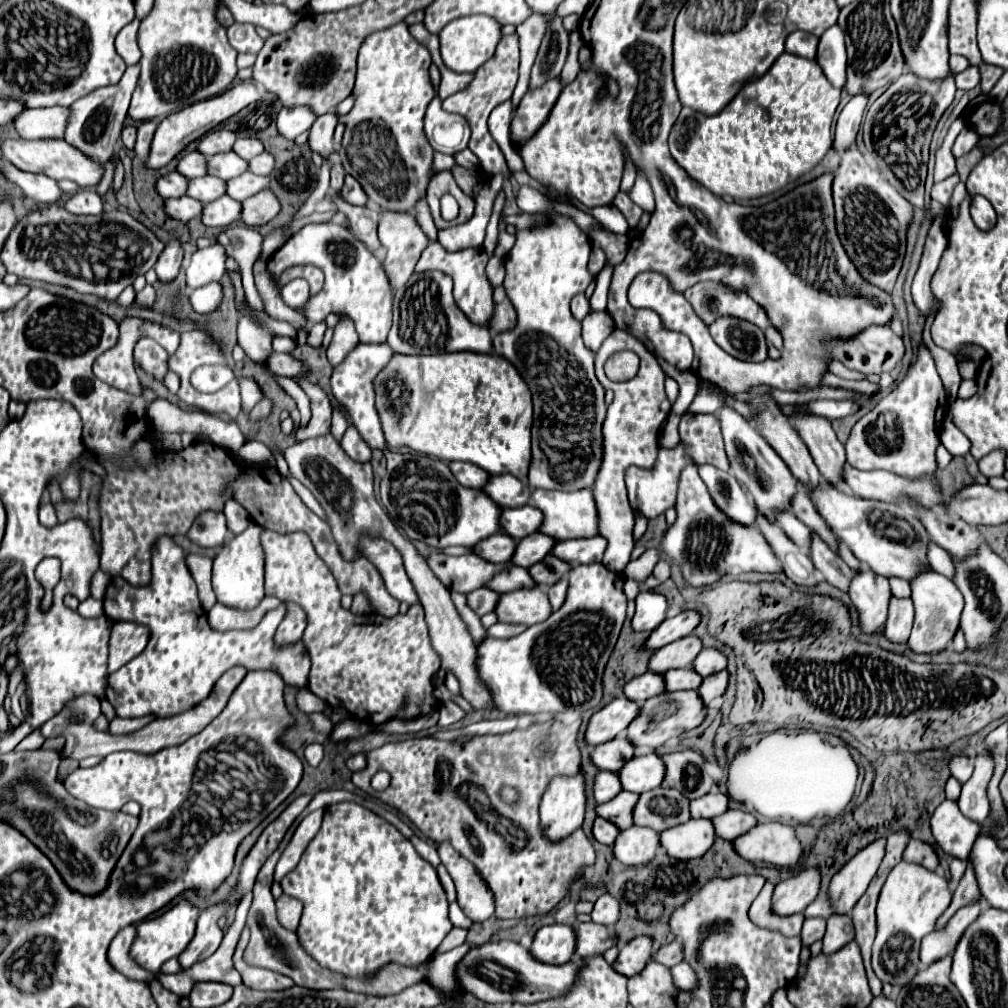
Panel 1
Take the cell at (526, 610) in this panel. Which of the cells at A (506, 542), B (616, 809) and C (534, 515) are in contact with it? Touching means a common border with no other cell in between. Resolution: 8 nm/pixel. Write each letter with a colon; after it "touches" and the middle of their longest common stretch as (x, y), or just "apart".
A: apart
B: apart
C: apart

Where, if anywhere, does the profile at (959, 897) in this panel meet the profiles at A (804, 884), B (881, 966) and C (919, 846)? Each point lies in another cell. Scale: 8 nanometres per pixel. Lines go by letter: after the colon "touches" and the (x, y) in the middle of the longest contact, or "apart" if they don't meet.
A: apart
B: touches (944, 910)
C: apart

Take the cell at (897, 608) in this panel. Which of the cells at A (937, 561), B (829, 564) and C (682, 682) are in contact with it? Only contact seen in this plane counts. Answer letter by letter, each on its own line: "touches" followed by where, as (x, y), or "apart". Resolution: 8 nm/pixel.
A: apart
B: apart
C: apart

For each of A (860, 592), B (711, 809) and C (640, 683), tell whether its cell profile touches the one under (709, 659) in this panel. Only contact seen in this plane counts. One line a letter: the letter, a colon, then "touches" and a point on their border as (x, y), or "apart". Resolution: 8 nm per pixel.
A: apart
B: apart
C: apart

